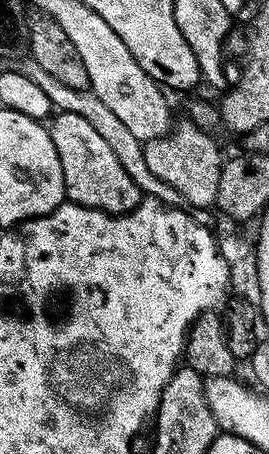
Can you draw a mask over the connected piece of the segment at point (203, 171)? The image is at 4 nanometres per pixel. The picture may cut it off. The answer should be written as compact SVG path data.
M183 118L179 124L176 123L167 135L160 140L149 140L143 145L145 162L149 165L149 170L161 182L173 186L177 194L188 205L191 203L192 209L211 208L217 198L217 182L219 181L219 169L223 166L224 153L219 153L219 148L215 145L215 136L199 128L192 120Z

